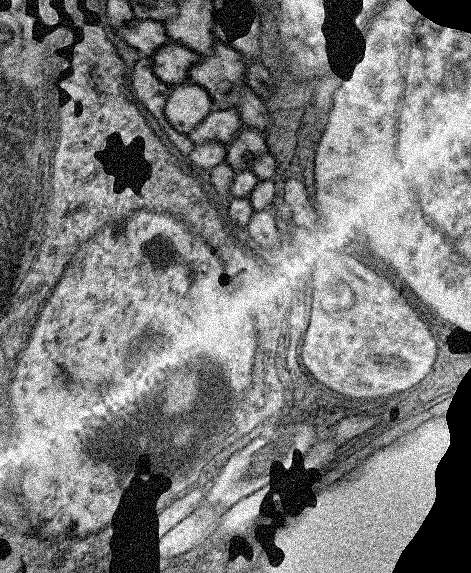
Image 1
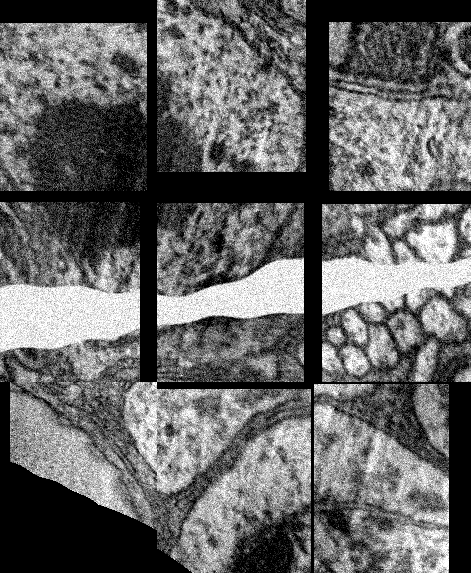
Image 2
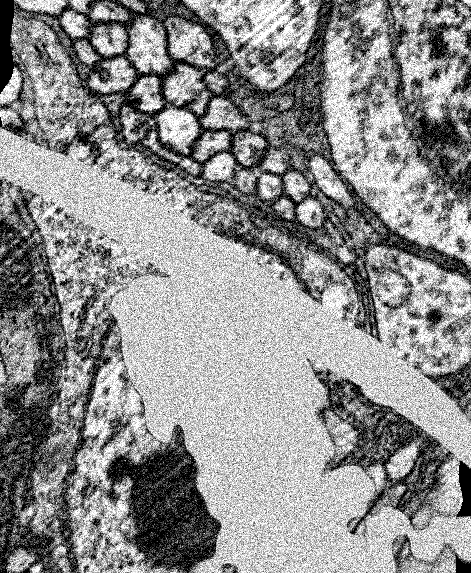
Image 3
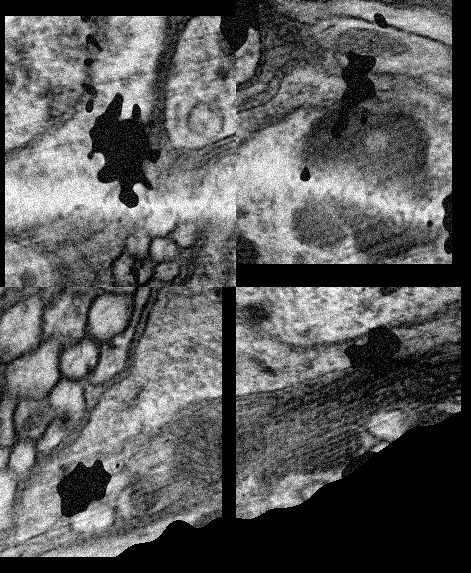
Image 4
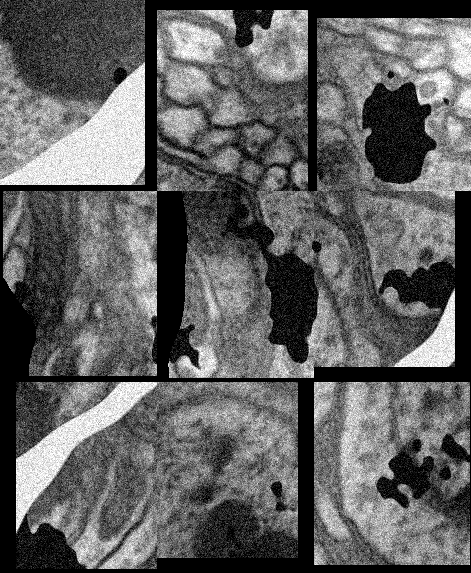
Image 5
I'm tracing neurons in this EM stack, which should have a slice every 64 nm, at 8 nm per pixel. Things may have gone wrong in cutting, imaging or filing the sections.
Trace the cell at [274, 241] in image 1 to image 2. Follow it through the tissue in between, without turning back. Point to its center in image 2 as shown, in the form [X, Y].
[327, 358]

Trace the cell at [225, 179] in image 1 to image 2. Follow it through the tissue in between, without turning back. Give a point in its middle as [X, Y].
[371, 311]

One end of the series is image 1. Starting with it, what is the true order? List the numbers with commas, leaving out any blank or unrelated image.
1, 4, 3, 5, 2

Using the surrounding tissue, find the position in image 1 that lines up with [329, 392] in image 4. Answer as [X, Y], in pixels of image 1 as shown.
[11, 255]

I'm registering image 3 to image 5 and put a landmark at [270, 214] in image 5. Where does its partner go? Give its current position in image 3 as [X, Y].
[63, 281]

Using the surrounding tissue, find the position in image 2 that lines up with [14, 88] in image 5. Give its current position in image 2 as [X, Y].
[60, 89]

